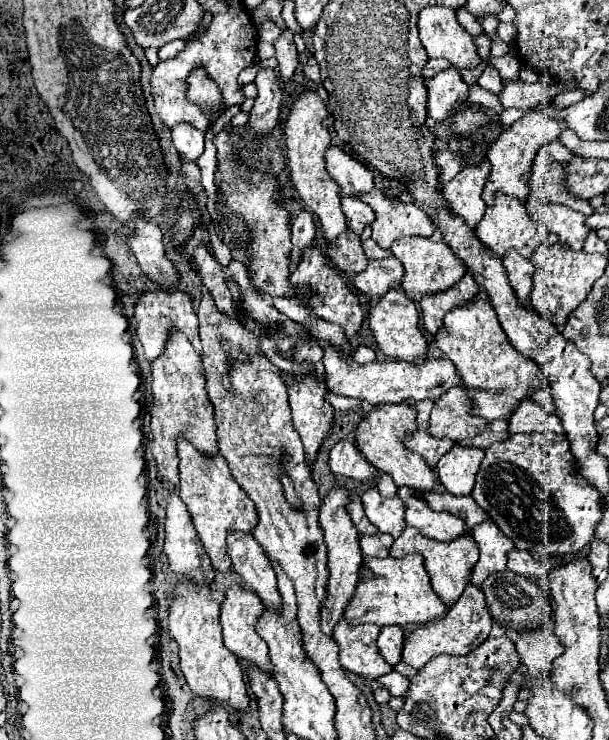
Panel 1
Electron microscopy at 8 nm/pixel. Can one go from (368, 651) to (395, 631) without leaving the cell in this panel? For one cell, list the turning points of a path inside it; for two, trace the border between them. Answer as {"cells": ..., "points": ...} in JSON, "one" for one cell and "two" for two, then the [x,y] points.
{"cells":"two","points":[[381,627],[381,633],[377,638],[377,646],[385,662],[393,666]]}

